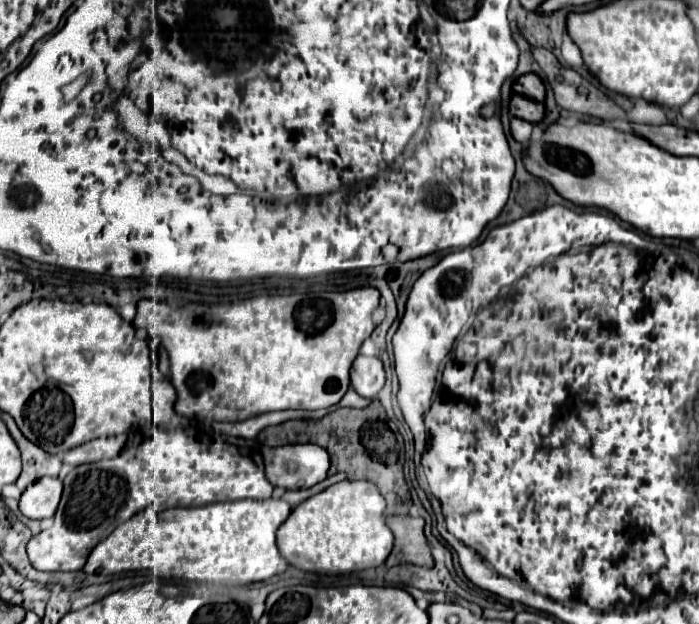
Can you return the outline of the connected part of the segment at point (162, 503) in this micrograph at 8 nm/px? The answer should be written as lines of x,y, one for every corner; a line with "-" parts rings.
189,427
187,429
187,435
183,435
183,431
165,431
165,429
151,429
147,433
133,433
125,445
125,449
113,457
113,459
103,459
103,461
97,461
97,463
87,463
87,465
79,465
75,469
69,471
69,475
65,477
65,489
63,489
63,497
61,497
61,503
59,503
59,509
55,513
55,523
53,527
41,531
39,535
31,537
31,541
27,543
27,555
29,555
29,561
35,569
39,571
81,571
89,553
93,551
93,547
97,543
101,543
107,535
111,535
111,531
125,523
127,519
131,519
135,513
143,511
145,507
154,506
159,511
163,511
174,507
197,507
207,505
207,503
215,503
215,501
237,501
237,499
267,499
271,497
273,493
273,485
267,481
265,477
265,465
263,465
263,457
255,451
255,453
243,453
239,447
235,445
229,445
229,443
223,443
223,441
215,441
211,435
207,435
205,431
199,431
199,429
193,429

